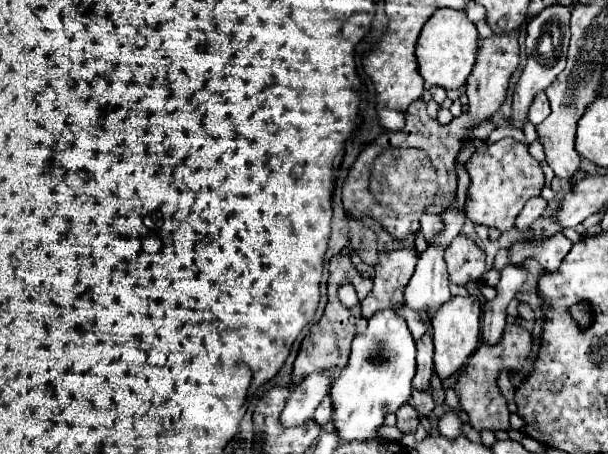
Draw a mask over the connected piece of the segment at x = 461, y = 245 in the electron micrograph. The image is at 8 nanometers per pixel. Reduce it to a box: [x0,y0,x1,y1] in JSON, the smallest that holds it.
[445,235,485,285]

